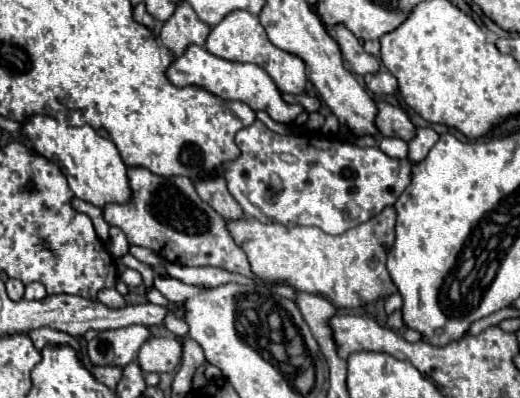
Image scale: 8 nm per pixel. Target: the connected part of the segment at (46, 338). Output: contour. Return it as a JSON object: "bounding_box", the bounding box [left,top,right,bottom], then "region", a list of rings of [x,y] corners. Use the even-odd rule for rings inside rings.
{"bounding_box":[27,328,79,350],"region":[[[53,328],[31,330],[27,336],[33,340],[33,344],[35,344],[37,350],[41,350],[45,344],[61,344],[61,340],[69,340],[69,344],[73,344],[73,348],[79,350],[79,344],[77,344],[77,340],[75,340],[73,336],[63,334],[63,332],[57,332],[57,330],[53,330]]]}

